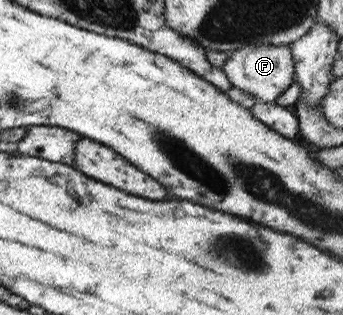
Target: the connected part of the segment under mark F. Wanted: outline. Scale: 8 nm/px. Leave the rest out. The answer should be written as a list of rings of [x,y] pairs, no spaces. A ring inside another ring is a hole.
[[[258,43],[228,52],[220,69],[233,88],[250,94],[258,103],[274,104],[276,98],[294,82],[294,66],[289,45],[284,43]]]

